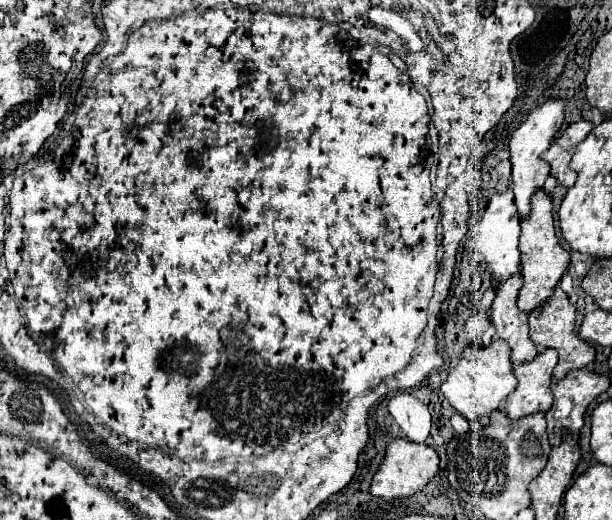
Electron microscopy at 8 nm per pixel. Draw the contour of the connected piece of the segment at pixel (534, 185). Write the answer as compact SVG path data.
M551 99L545 105L541 105L539 109L529 113L529 119L513 133L511 141L509 141L509 153L511 153L511 163L513 163L513 177L511 177L511 189L515 195L515 205L517 205L517 213L519 219L523 221L525 217L529 217L531 211L531 195L539 189L543 189L545 179L549 177L549 163L541 161L541 153L551 145L551 141L555 139L563 119L565 119L565 107L563 101L559 99Z

